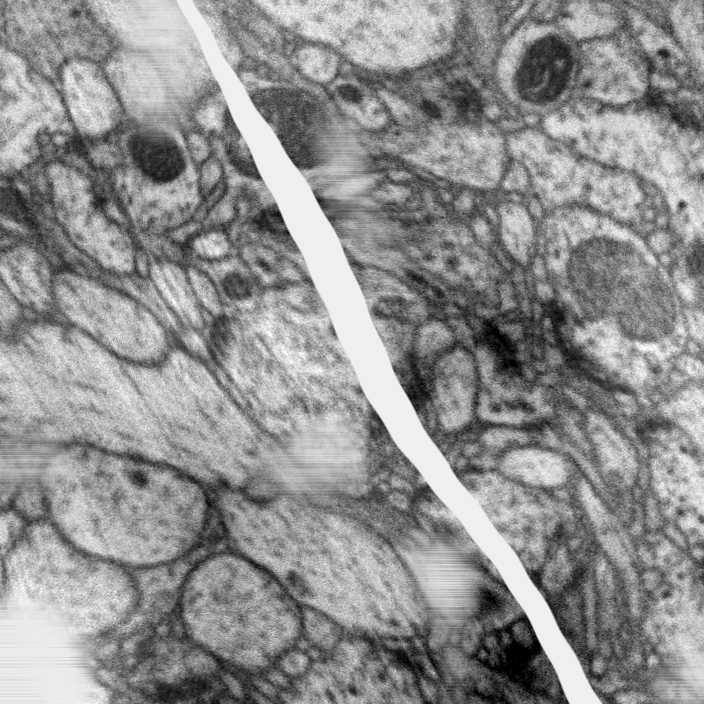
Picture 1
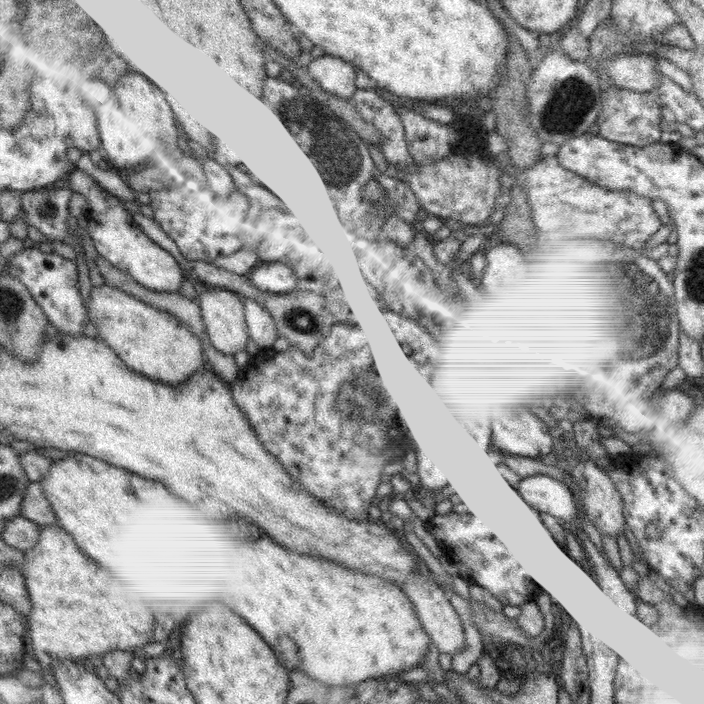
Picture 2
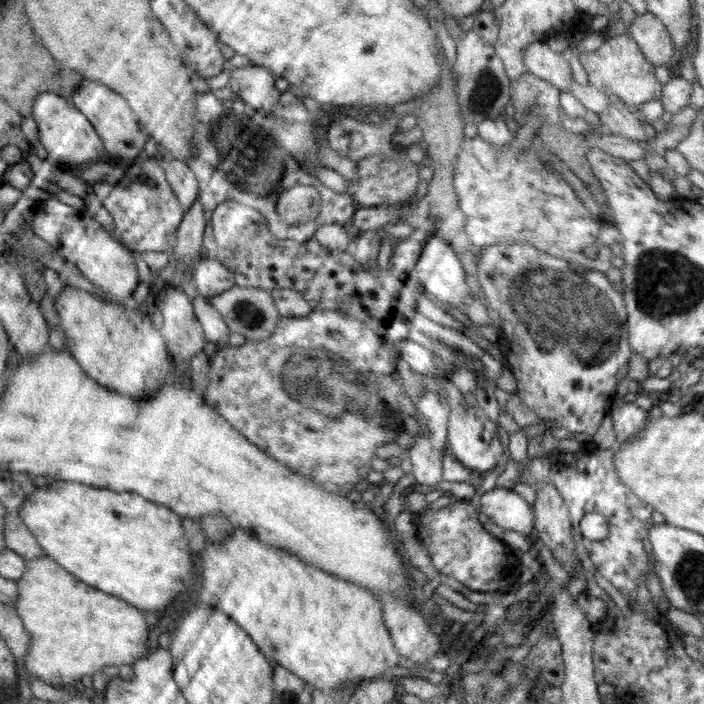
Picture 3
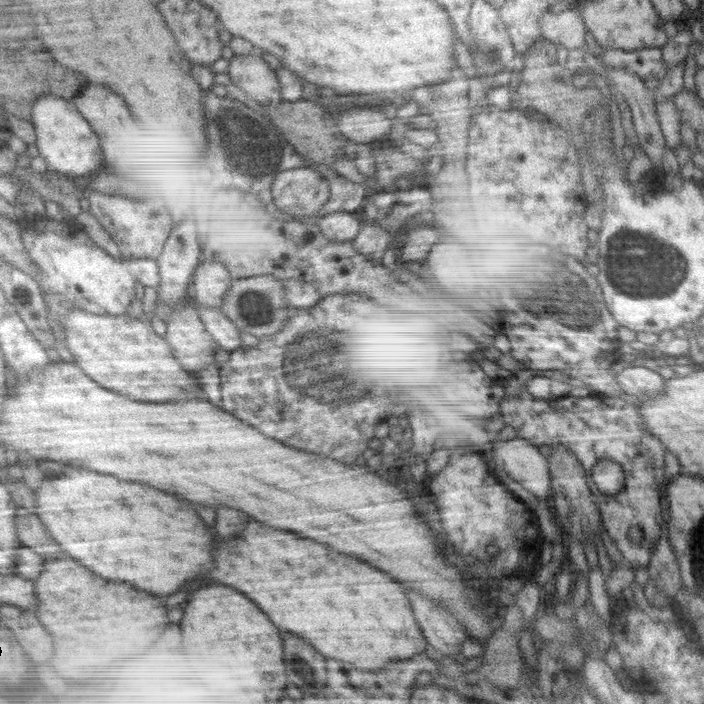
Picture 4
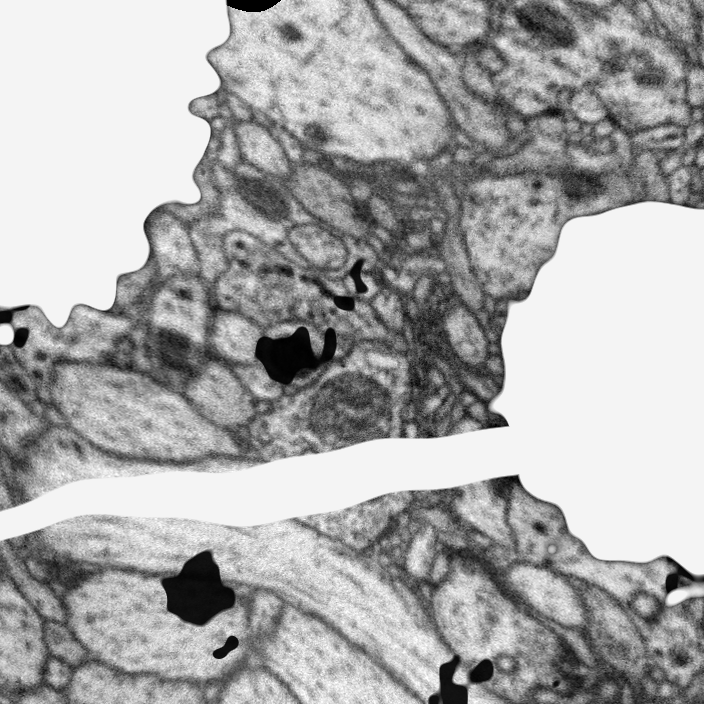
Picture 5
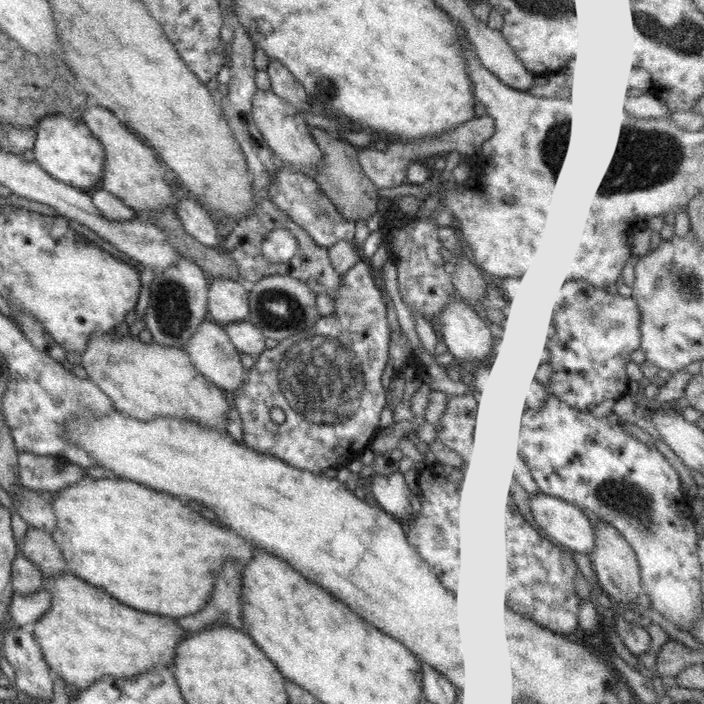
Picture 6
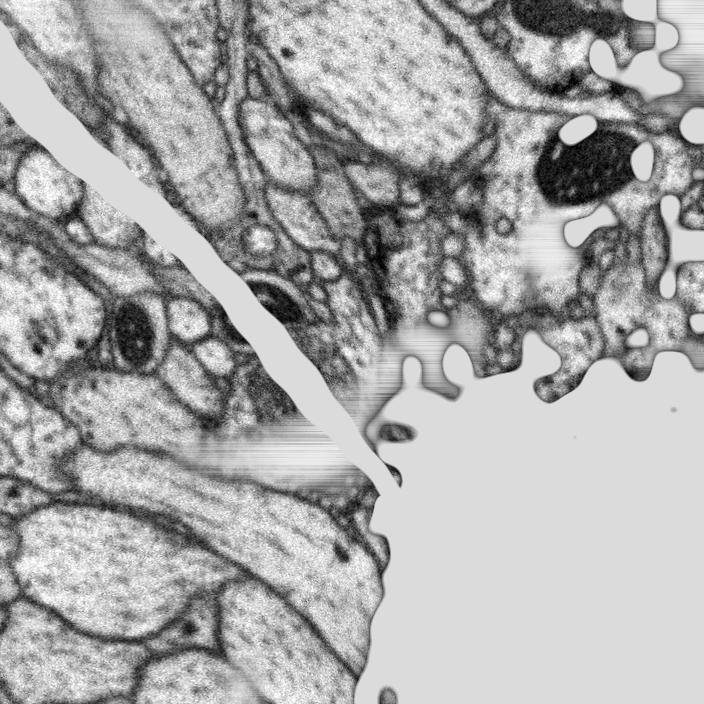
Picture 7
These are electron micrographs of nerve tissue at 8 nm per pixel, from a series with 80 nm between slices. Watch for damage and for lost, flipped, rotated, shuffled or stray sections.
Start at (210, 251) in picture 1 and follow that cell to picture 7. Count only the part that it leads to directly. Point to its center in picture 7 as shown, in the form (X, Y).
(187, 321)

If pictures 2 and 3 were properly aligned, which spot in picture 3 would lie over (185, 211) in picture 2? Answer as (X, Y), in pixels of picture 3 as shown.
(132, 202)

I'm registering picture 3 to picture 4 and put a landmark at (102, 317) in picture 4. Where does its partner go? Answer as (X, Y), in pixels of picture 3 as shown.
(105, 305)

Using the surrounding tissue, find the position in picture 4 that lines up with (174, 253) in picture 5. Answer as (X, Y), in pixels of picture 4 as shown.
(177, 209)

